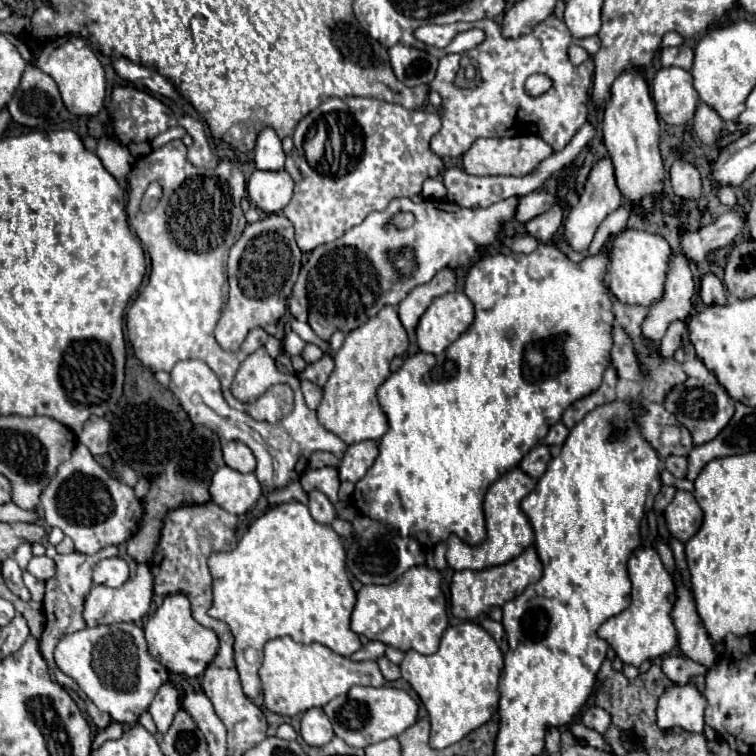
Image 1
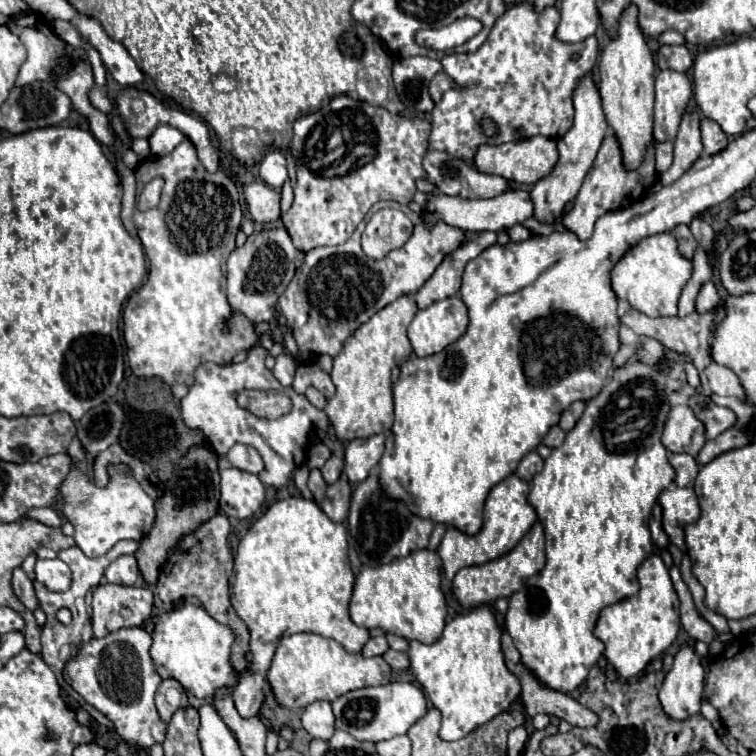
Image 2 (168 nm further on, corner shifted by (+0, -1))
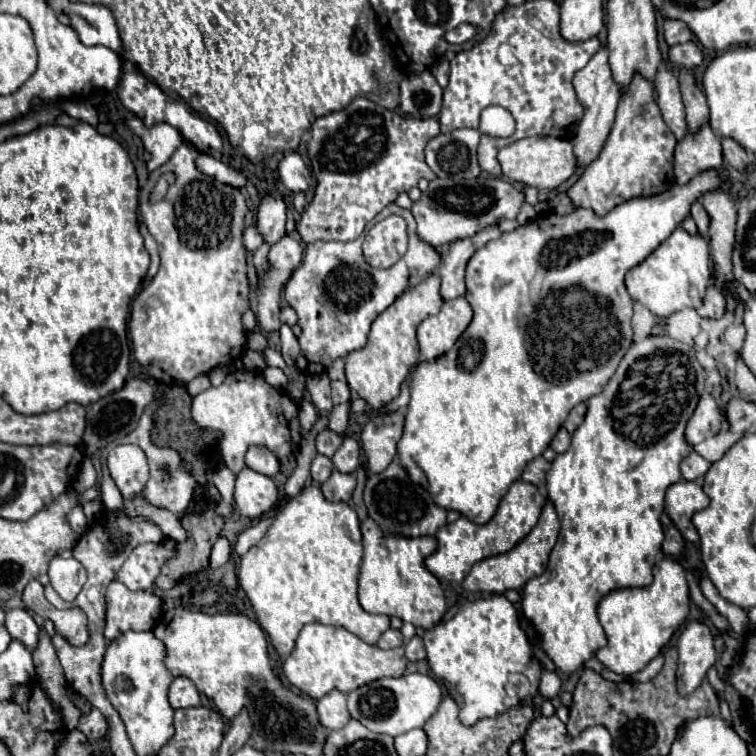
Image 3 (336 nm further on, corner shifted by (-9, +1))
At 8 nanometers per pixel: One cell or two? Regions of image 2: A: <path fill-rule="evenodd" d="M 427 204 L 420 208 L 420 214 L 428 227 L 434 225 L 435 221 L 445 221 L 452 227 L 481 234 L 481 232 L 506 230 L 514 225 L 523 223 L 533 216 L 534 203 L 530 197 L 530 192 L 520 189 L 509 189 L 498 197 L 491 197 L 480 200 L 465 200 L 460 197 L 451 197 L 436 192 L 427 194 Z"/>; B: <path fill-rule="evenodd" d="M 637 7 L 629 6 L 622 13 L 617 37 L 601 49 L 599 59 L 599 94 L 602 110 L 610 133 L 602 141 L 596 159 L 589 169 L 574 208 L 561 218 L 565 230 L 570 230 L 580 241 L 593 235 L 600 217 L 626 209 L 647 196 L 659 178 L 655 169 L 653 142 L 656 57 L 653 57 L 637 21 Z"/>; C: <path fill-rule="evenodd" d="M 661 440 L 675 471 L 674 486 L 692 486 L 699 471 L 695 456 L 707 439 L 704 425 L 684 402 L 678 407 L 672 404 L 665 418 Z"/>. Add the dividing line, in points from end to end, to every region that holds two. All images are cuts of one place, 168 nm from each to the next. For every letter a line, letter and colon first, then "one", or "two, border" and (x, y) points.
A: one
B: two, border (610, 133), (618, 143), (621, 161), (628, 170), (635, 169), (643, 161), (651, 142)
C: two, border (669, 454), (672, 452), (685, 452), (694, 457)

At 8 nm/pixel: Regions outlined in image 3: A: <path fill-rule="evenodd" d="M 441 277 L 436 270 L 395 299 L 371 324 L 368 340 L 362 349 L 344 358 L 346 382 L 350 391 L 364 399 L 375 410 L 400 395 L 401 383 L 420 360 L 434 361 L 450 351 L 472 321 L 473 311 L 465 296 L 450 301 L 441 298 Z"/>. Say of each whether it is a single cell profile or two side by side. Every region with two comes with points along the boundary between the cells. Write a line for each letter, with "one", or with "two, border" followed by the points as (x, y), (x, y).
A: two, border (444, 301), (437, 312), (428, 315), (415, 329), (421, 358)

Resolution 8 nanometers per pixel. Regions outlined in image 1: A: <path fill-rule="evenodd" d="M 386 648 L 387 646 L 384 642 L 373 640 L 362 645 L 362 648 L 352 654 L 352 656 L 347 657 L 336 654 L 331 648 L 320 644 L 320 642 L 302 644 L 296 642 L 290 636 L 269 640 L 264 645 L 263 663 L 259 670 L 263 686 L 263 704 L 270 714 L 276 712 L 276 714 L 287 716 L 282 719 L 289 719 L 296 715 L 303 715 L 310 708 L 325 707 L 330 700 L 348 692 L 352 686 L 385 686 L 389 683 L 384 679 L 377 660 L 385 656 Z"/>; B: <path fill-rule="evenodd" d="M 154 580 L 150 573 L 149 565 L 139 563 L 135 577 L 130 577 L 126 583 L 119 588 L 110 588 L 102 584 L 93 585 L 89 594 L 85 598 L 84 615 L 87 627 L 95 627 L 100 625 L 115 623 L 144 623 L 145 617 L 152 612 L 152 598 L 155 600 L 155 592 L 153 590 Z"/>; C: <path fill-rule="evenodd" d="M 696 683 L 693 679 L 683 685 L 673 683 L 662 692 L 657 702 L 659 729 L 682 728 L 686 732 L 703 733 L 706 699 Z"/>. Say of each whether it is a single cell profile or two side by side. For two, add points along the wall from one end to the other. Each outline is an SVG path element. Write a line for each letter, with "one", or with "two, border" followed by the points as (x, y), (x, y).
A: two, border (348, 657), (353, 660), (373, 659), (376, 661)
B: one
C: one

